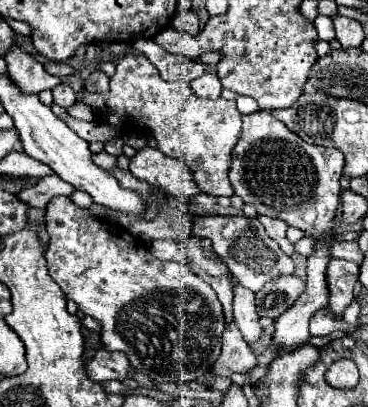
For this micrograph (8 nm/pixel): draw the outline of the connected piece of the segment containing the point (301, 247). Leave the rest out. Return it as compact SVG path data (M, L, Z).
M303 237L301 241L297 241L295 243L295 251L297 253L301 253L301 255L305 255L305 257L309 257L309 255L313 255L313 251L315 251L315 247L319 245L319 239L313 239L313 237Z

